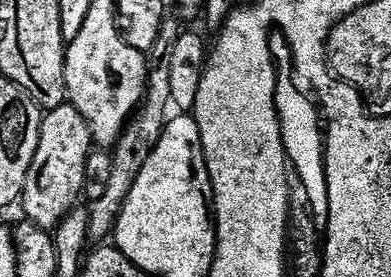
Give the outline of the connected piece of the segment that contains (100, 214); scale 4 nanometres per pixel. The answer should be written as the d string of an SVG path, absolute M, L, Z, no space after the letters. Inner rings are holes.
M166 66L151 67L148 72L142 102L126 122L121 135L118 136L112 146L108 186L104 186L104 194L100 194L100 198L89 201L86 214L88 218L86 234L91 241L105 241L113 233L114 223L124 206L124 200L128 198L128 192L132 190L132 184L136 182L136 176L140 174L140 166L144 166L148 154L153 150L154 143L158 141L162 128L166 125L168 119L166 107L170 108L171 104L168 68Z

